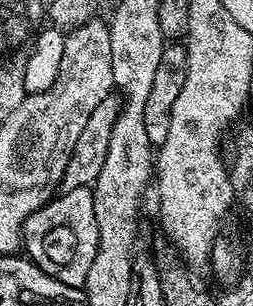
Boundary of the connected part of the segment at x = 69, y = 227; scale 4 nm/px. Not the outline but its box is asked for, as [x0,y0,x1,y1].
[21,186,99,289]

